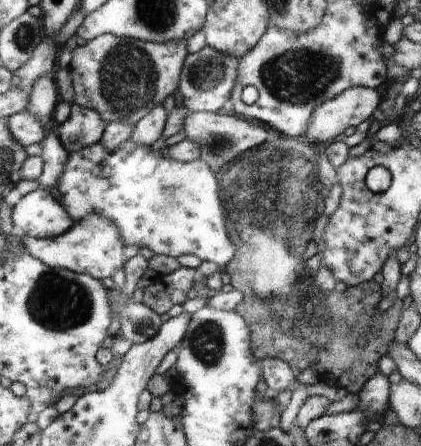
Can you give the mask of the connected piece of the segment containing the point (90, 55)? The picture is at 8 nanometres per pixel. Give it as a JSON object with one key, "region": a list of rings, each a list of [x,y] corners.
{"region":[[[109,33],[99,35],[72,51],[69,71],[75,91],[74,103],[95,109],[106,126],[123,120],[131,120],[134,125],[178,89],[180,70],[188,54],[187,41],[183,39],[152,43]]]}

